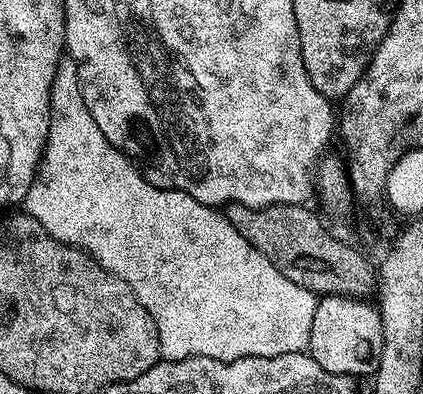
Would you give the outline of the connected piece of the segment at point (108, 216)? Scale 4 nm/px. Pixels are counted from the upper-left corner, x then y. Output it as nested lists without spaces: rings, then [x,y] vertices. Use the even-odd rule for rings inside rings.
[[[67,56],[60,59],[58,72],[54,76],[54,84],[51,92],[51,124],[48,133],[48,147],[44,150],[44,156],[40,163],[40,169],[37,173],[32,187],[28,189],[28,195],[23,200],[23,209],[54,240],[62,240],[71,246],[78,246],[86,251],[91,258],[101,262],[112,274],[118,275],[134,292],[134,296],[150,312],[150,320],[154,320],[154,328],[158,328],[158,344],[160,345],[160,356],[163,361],[177,362],[187,358],[197,358],[206,356],[210,360],[222,360],[223,362],[233,362],[239,358],[269,358],[270,356],[282,356],[283,354],[298,354],[307,351],[310,344],[310,328],[314,328],[314,312],[316,311],[317,295],[311,290],[302,288],[294,284],[294,280],[286,280],[254,244],[250,244],[243,236],[238,236],[237,230],[226,220],[226,216],[214,206],[207,206],[194,196],[190,196],[181,190],[164,190],[160,186],[148,181],[147,177],[134,165],[133,159],[125,156],[106,136],[102,136],[102,128],[94,124],[94,116],[90,116],[90,108],[82,100],[80,91],[80,81],[78,80],[78,66],[73,58]]]

